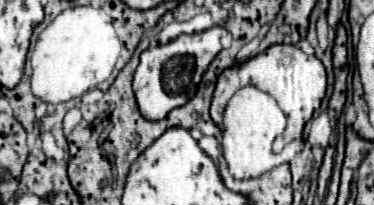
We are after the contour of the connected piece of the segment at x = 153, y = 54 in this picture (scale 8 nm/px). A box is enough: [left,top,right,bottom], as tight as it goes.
[134,25,226,119]

